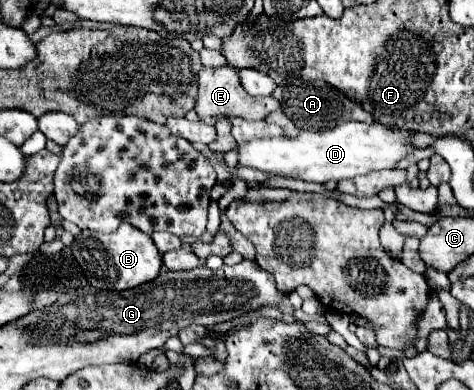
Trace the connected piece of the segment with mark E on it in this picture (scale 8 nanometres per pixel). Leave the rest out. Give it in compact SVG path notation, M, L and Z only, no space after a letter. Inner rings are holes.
M203 67L203 71L199 73L199 99L195 105L197 115L201 117L203 123L207 125L215 125L219 119L223 117L241 117L247 121L261 121L265 119L269 113L277 111L281 105L275 97L251 97L245 93L245 89L239 83L239 75L237 69L233 67L219 67L219 69L211 69L211 67Z

